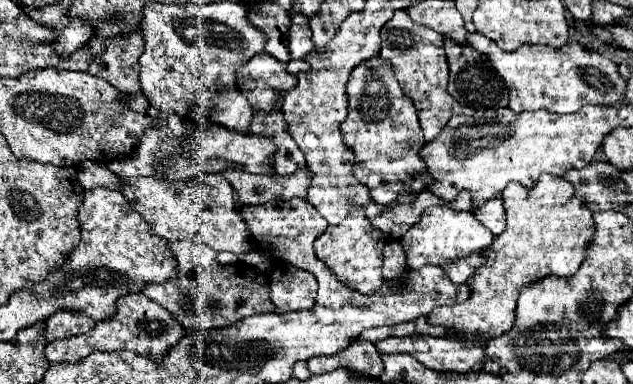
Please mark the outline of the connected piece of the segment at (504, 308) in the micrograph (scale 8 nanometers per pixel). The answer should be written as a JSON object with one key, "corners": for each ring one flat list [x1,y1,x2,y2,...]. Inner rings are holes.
{"corners":[[544,174,530,190,510,182,502,194,506,230,494,238,490,248,482,250,484,264,476,268,474,276,466,282,470,298,464,304,436,308,428,314,430,324,442,324,448,330,454,330,448,336,456,340,486,344,492,338,504,336,514,324,514,308,520,290,550,274,572,276,584,260,586,242,594,234,592,212,574,196,572,184,560,176]]}

